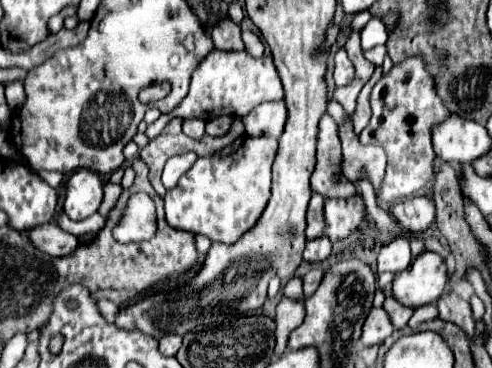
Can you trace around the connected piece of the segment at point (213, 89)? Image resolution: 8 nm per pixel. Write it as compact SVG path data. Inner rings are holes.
M214 49L200 63L200 67L202 69L192 75L190 91L184 97L184 101L174 111L160 115L158 121L154 121L152 125L148 125L146 135L150 139L158 137L162 133L162 129L168 125L168 121L174 119L174 117L180 117L180 119L202 117L206 121L212 119L212 117L220 117L220 115L244 117L256 105L260 105L264 101L280 101L280 99L284 99L284 91L282 91L280 77L276 73L272 55L262 55L260 59L254 59L246 51L242 51L242 53L228 53L228 51Z

